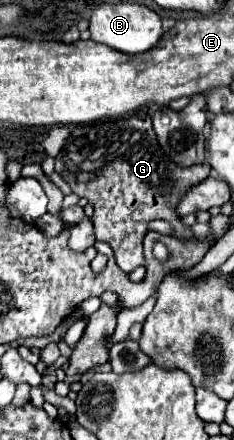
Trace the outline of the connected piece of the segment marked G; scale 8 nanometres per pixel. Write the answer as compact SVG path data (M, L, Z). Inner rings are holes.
M141 111L129 117L75 125L67 143L55 157L55 171L69 183L75 195L85 197L95 207L91 221L97 239L109 243L115 251L117 265L125 273L131 273L135 267L143 265L143 237L151 219L165 219L171 223L175 237L193 237L191 229L181 225L175 205L189 187L207 179L211 167L207 163L191 167L171 163L159 149L151 117Z

